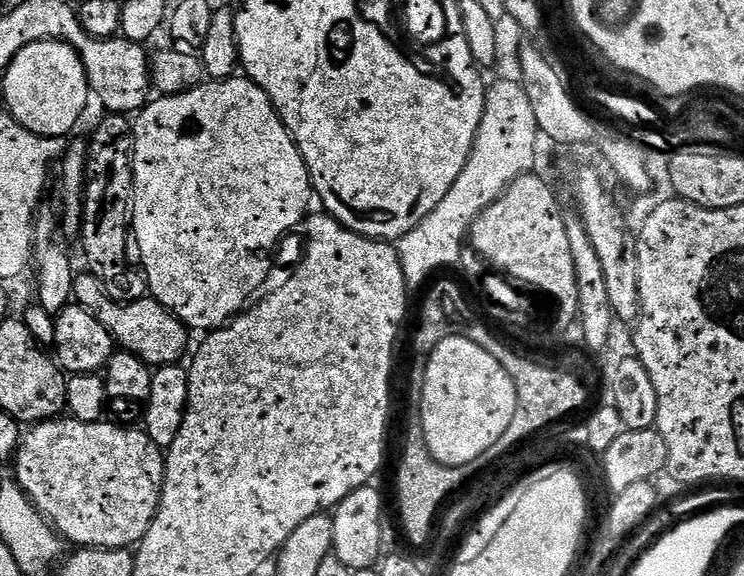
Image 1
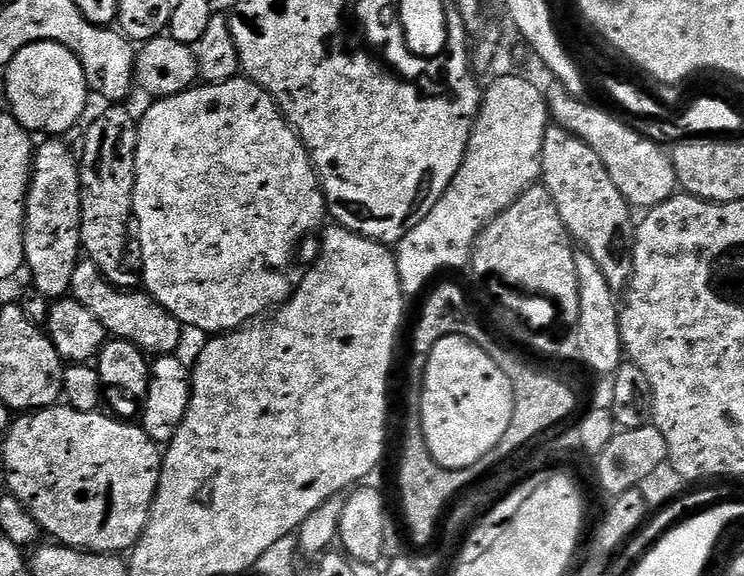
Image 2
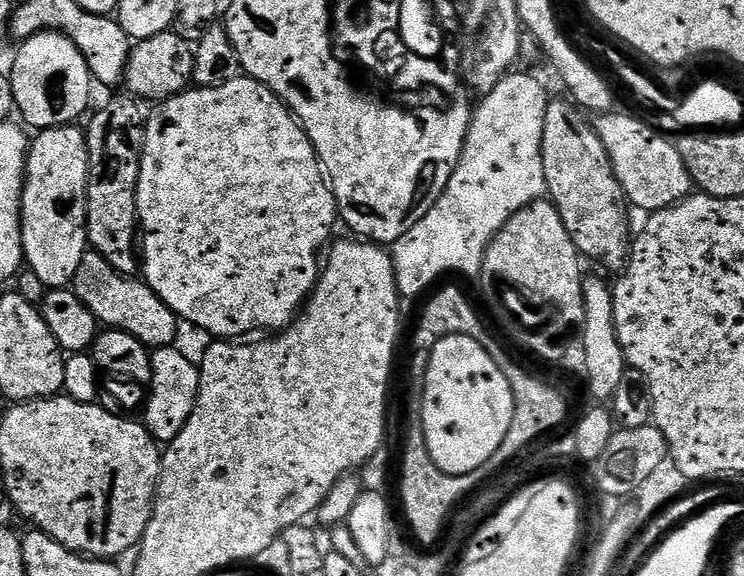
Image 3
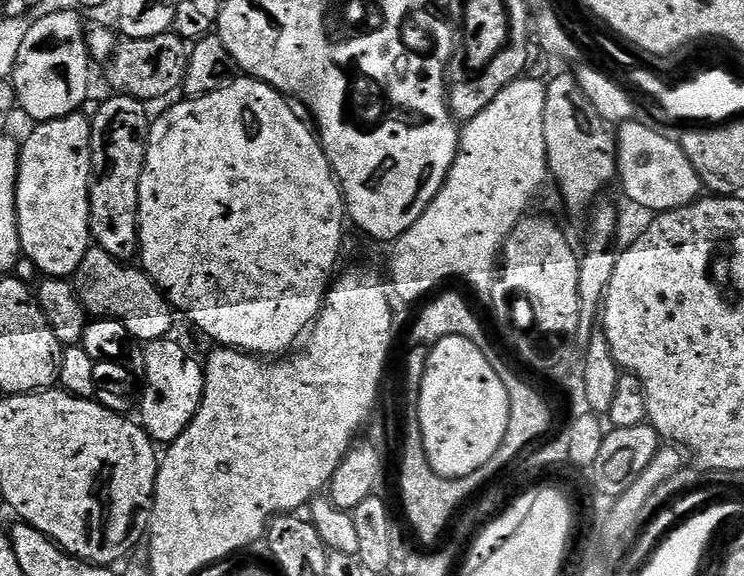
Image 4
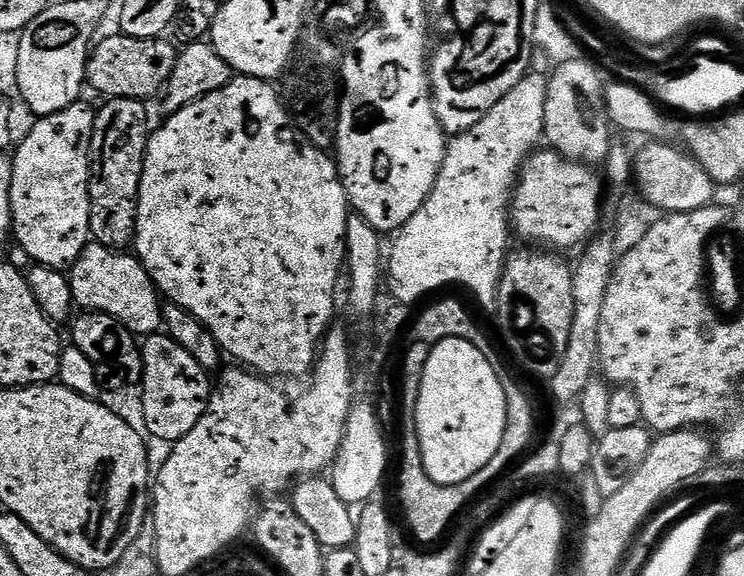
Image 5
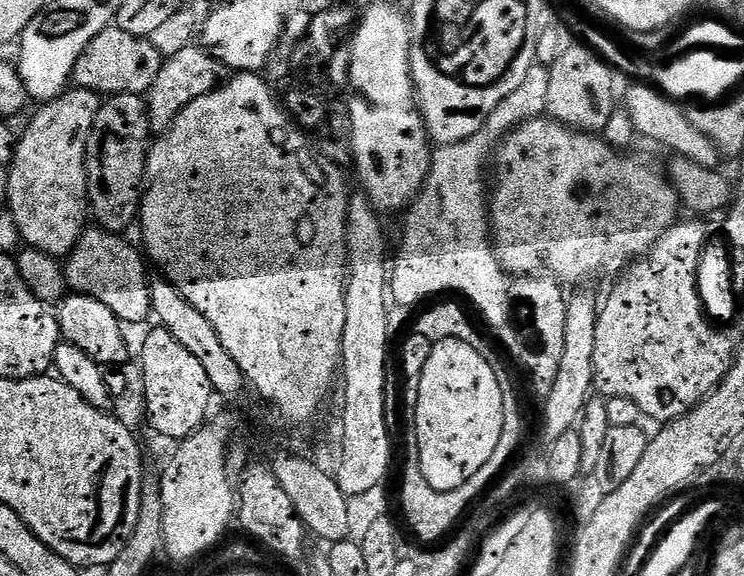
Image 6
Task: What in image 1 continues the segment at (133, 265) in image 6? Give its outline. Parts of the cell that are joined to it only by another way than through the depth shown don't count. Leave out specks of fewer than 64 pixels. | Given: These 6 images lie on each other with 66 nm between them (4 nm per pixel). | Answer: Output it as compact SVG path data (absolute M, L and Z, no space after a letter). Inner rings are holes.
M84 270L77 275L72 291L75 303L82 305L102 326L106 326L112 339L123 351L134 354L149 366L161 364L180 364L184 351L188 348L189 329L170 310L166 310L157 300L145 298L129 304L114 302L104 292L104 288L91 272Z

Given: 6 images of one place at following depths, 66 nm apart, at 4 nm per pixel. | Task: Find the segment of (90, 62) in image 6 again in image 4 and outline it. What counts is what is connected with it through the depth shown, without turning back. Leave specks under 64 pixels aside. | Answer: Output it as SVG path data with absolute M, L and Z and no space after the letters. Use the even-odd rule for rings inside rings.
M174 31L163 32L154 38L121 39L106 64L111 91L145 102L160 100L171 92L179 93L184 87L189 55L190 48L185 38Z

